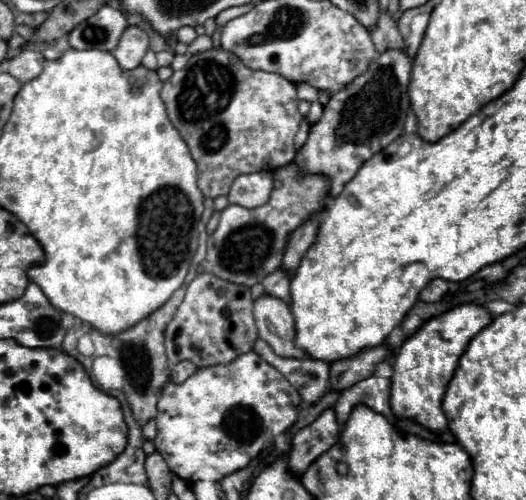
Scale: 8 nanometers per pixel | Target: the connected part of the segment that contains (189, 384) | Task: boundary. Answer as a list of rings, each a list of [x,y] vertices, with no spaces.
[[[254,351],[230,365],[198,369],[184,383],[168,383],[158,401],[156,451],[180,479],[220,481],[244,467],[274,437],[294,425],[300,395],[286,377]]]

